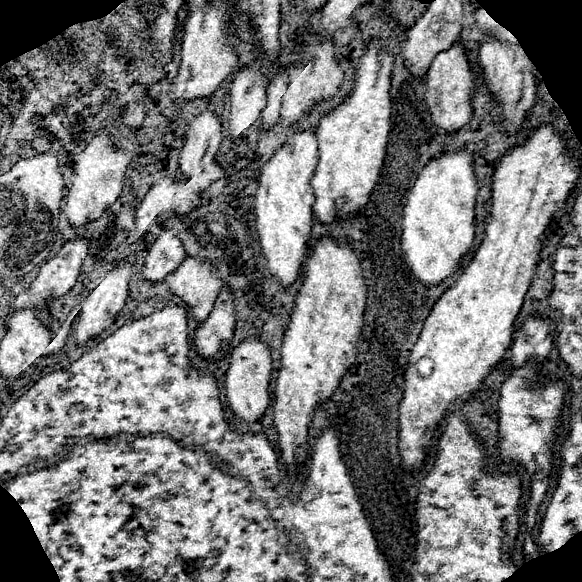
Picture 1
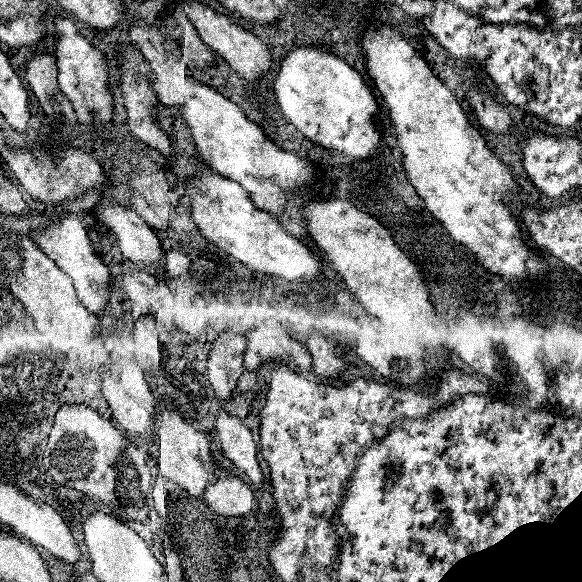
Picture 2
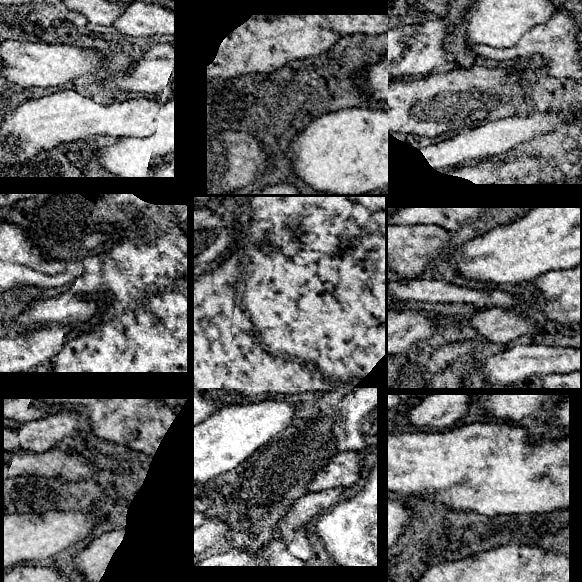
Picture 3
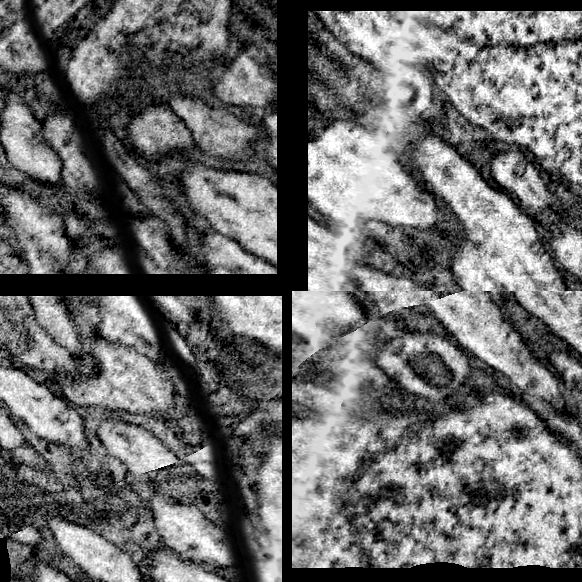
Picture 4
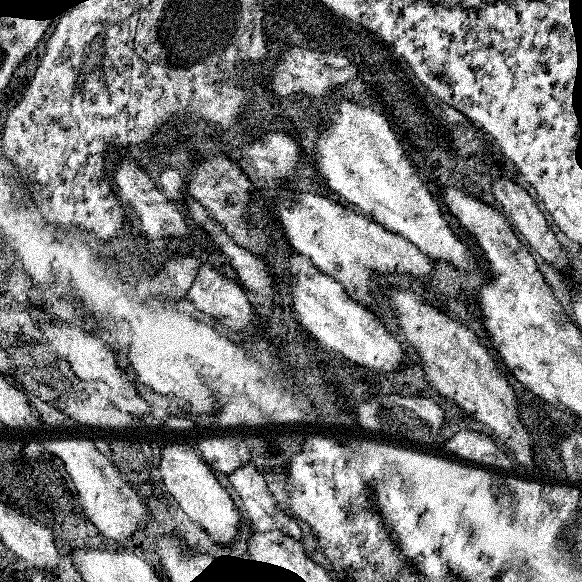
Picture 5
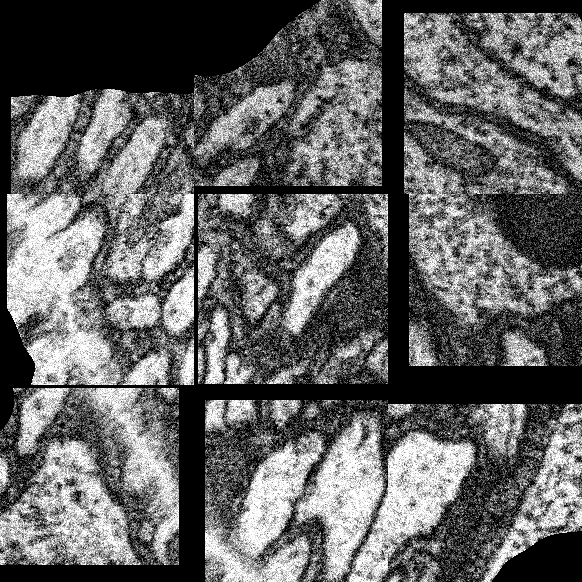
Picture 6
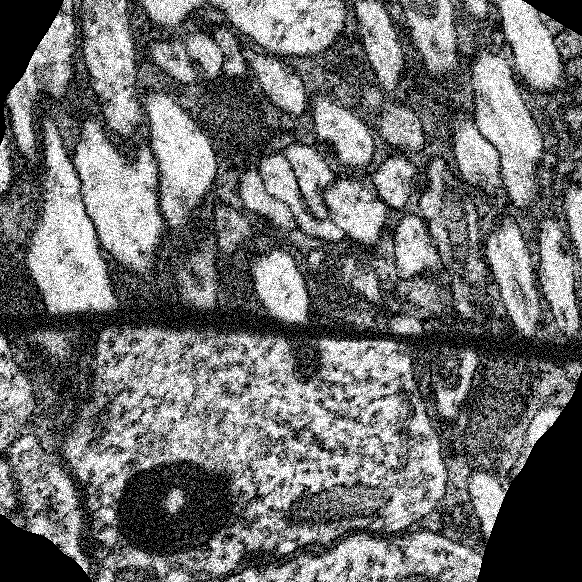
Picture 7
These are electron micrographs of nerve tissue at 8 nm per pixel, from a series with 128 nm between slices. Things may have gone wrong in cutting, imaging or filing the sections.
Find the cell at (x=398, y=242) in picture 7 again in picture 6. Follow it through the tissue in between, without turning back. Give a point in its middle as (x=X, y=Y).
(x=176, y=232)

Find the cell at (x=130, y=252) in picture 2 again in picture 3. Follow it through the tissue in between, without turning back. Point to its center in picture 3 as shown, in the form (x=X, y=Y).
(x=517, y=364)

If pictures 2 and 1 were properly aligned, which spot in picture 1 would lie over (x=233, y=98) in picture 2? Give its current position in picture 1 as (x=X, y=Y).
(x=391, y=162)

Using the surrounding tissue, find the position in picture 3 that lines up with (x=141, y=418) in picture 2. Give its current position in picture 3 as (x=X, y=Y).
(x=21, y=67)

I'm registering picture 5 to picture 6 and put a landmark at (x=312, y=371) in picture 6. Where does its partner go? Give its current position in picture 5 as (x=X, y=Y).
(x=283, y=268)

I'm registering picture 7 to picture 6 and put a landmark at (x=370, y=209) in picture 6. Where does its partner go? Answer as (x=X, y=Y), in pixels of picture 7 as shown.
(x=313, y=410)

